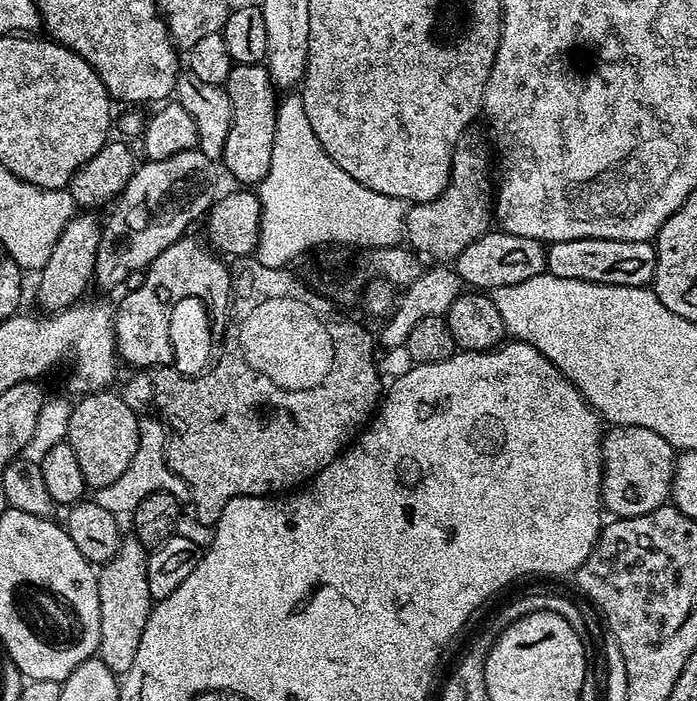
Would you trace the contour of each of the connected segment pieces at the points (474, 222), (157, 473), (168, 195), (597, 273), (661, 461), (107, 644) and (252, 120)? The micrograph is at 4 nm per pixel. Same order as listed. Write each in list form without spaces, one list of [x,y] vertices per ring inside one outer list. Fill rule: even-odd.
[[[469,129],[464,132],[462,138],[455,146],[452,155],[451,178],[441,195],[426,203],[411,205],[407,212],[407,218],[404,221],[405,239],[411,249],[414,249],[421,255],[428,255],[434,258],[433,261],[447,263],[460,256],[462,250],[470,242],[482,237],[490,229],[494,218],[494,180],[490,178],[490,158],[492,152],[487,140],[478,132],[477,129]]]
[[[143,417],[140,424],[138,450],[135,451],[134,461],[126,468],[122,477],[108,487],[95,489],[93,501],[108,512],[123,516],[134,512],[143,500],[154,493],[170,493],[181,504],[191,503],[192,495],[189,487],[182,478],[172,473],[171,468],[167,465],[164,454],[164,445],[167,444],[167,432],[164,425],[155,417],[150,419]]]
[[[198,148],[180,151],[167,160],[151,160],[141,163],[132,175],[130,182],[121,192],[110,218],[101,227],[98,254],[95,255],[95,274],[93,281],[104,290],[114,290],[130,276],[151,267],[154,258],[160,256],[174,242],[183,237],[191,228],[193,220],[200,219],[215,203],[216,194],[212,188],[216,182],[215,163],[206,158]]]
[[[557,240],[547,245],[547,275],[595,284],[617,284],[642,288],[653,283],[656,275],[656,246],[647,240]]]
[[[612,426],[603,433],[600,445],[600,457],[604,460],[604,473],[600,479],[600,499],[603,507],[612,511],[616,518],[629,516],[645,516],[656,508],[663,508],[669,503],[672,495],[672,475],[676,469],[677,449],[662,438],[662,434],[654,434],[654,430],[646,430],[644,426]]]
[[[128,534],[120,541],[120,548],[107,563],[99,569],[98,614],[100,615],[99,660],[110,671],[123,674],[134,666],[134,654],[138,654],[138,642],[142,642],[142,630],[146,630],[146,618],[152,613],[153,599],[150,582],[146,582],[148,552]]]
[[[233,64],[226,91],[232,103],[232,125],[224,143],[222,165],[240,183],[237,185],[259,186],[270,170],[274,150],[278,89],[264,64]]]

